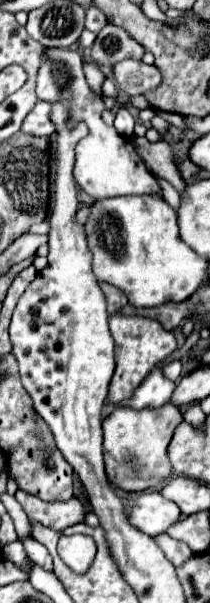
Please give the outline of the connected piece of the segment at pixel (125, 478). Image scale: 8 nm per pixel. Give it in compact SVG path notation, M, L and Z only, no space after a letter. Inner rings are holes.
M171 403L157 409L129 409L117 407L111 415L103 419L103 457L109 483L123 491L143 491L147 487L157 487L171 473L171 463L167 459L167 445L175 427L183 421L179 409Z

